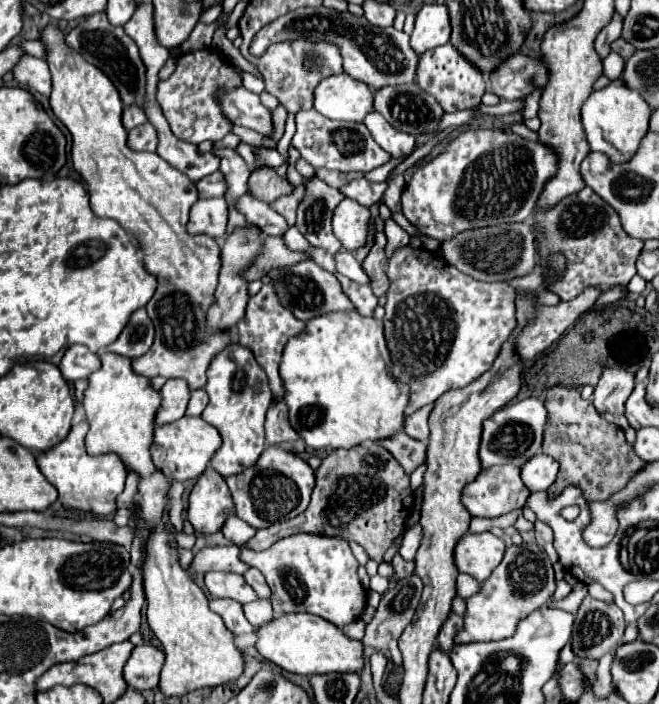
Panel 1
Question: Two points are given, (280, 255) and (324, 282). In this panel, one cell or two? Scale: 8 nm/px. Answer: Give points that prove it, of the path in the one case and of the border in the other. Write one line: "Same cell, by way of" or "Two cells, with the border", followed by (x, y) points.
Two cells, with the border (266, 276), (266, 273), (270, 272), (271, 268), (285, 268), (285, 266), (298, 264), (300, 261), (309, 260)

